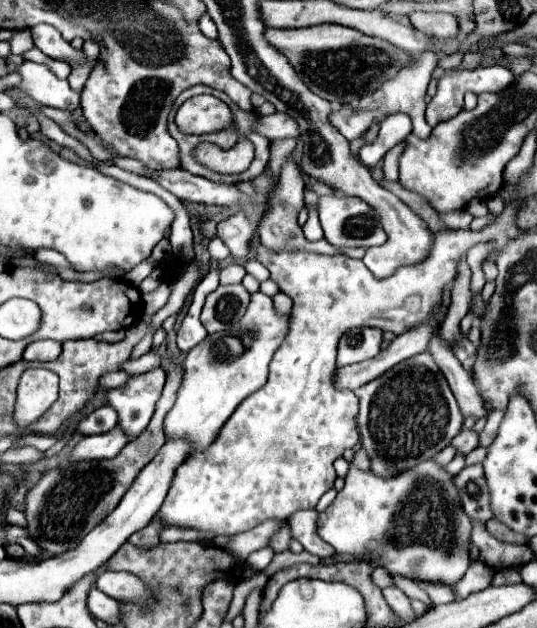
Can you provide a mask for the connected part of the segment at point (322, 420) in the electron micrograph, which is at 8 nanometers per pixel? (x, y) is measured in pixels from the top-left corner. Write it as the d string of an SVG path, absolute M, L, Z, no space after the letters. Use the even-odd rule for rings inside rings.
M516 204L504 208L504 212L496 218L496 222L480 232L472 230L444 230L444 234L436 234L436 242L432 246L430 258L416 266L404 266L396 270L390 278L376 280L362 260L352 260L348 256L336 254L316 254L308 250L270 250L260 242L252 242L254 256L260 264L270 270L270 278L278 284L278 288L294 300L292 306L292 326L288 338L276 350L270 362L268 382L250 394L226 420L220 428L212 446L204 450L196 450L186 458L186 462L176 470L170 492L160 508L160 516L168 522L168 526L186 526L198 530L212 530L216 534L238 534L252 530L264 520L290 520L290 516L298 510L316 508L318 500L324 492L334 486L336 472L332 462L344 454L348 446L356 446L360 440L356 430L356 414L358 414L358 398L350 390L334 388L334 370L336 370L336 344L340 336L350 328L380 328L384 332L404 334L412 326L430 324L436 306L442 302L444 286L454 278L456 264L462 254L468 252L478 242L488 240L506 240L508 228L514 224Z

